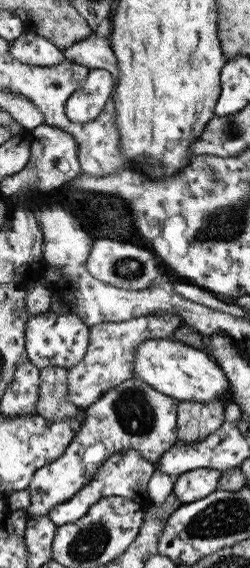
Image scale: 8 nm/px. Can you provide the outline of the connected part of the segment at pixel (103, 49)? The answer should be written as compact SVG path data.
M90 34L86 39L72 44L63 51L69 60L83 62L90 69L102 68L114 75L114 82L119 79L119 66L110 43L105 37Z

